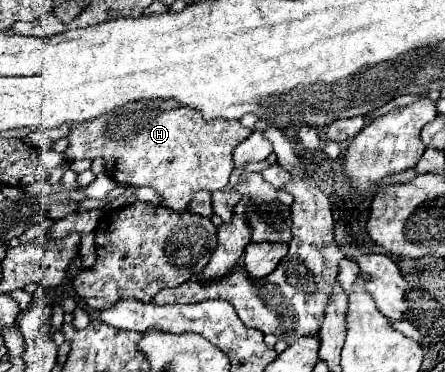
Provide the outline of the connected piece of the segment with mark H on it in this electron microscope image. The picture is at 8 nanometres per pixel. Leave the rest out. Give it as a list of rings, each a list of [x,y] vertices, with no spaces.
[[[138,101],[122,107],[120,113],[102,115],[88,123],[74,123],[64,157],[68,161],[102,157],[108,177],[116,183],[132,187],[148,185],[162,197],[164,207],[184,211],[194,191],[216,191],[228,185],[232,153],[250,133],[252,129],[244,129],[240,121],[204,121],[200,111],[178,107],[174,101]]]

